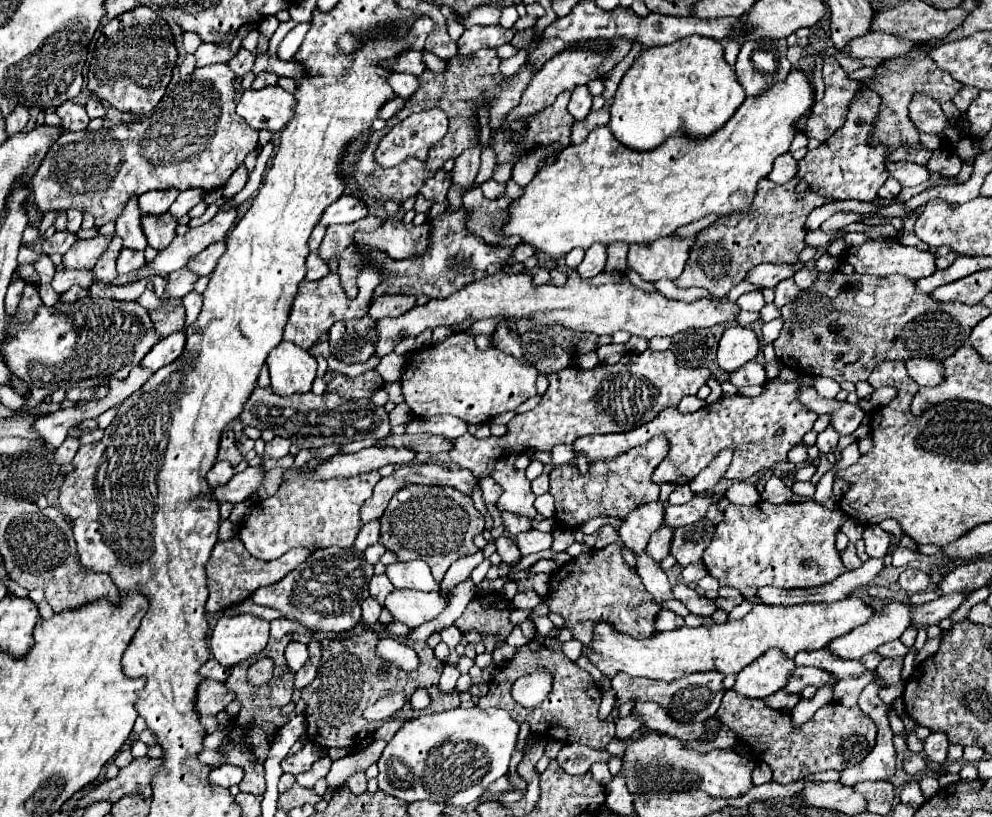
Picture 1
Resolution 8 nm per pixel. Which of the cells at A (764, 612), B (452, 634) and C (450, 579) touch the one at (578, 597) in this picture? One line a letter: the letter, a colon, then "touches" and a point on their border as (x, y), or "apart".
A: touches (618, 632)
B: apart
C: apart

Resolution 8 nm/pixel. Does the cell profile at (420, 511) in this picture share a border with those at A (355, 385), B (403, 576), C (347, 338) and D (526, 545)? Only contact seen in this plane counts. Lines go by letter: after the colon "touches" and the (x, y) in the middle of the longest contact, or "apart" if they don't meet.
A: apart
B: touches (427, 565)
C: apart
D: apart

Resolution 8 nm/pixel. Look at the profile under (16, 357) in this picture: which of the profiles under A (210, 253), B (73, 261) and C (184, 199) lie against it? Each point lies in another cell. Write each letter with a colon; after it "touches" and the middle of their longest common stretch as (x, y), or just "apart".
A: apart
B: apart
C: apart

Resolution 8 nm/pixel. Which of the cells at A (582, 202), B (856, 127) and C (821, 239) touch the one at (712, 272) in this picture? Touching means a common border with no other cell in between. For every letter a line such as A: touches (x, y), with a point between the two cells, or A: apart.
A: touches (756, 189)
B: touches (820, 193)
C: touches (804, 238)

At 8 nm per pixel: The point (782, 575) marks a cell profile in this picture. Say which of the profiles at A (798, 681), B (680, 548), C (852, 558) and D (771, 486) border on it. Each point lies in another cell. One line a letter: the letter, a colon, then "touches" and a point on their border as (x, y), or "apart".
A: apart
B: touches (709, 543)
C: touches (842, 561)
D: touches (781, 503)

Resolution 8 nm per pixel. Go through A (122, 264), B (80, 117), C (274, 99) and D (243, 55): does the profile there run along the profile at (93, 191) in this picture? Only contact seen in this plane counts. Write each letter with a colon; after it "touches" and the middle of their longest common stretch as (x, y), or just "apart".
A: apart
B: touches (76, 129)
C: touches (241, 118)
D: touches (233, 70)

